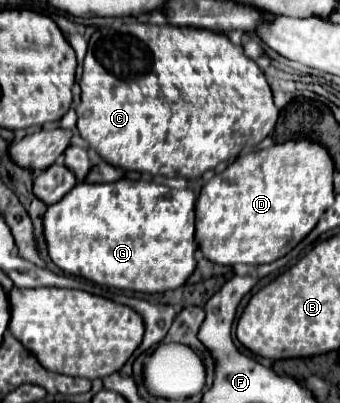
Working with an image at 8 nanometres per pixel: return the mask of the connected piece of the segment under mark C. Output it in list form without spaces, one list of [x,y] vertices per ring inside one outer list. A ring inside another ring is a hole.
[[[112,21],[112,23],[108,23],[108,25],[102,25],[102,27],[92,35],[92,39],[90,39],[88,53],[86,53],[86,57],[84,57],[84,73],[82,73],[82,79],[80,79],[80,87],[82,87],[82,103],[78,105],[76,113],[78,113],[78,131],[80,131],[82,139],[84,139],[104,161],[108,161],[108,163],[114,165],[114,167],[124,167],[124,169],[130,169],[130,171],[140,171],[140,173],[150,173],[150,175],[162,175],[162,177],[180,177],[180,175],[184,175],[184,179],[198,179],[202,173],[206,173],[208,169],[214,169],[214,167],[220,165],[222,161],[228,161],[230,157],[236,157],[240,151],[258,145],[258,143],[274,129],[276,119],[278,119],[278,109],[276,109],[276,105],[274,105],[274,101],[272,101],[270,85],[268,85],[264,73],[260,71],[260,67],[254,65],[254,61],[244,55],[242,47],[240,47],[240,45],[234,45],[224,33],[216,33],[216,31],[208,31],[208,29],[198,29],[198,27],[176,27],[176,25],[162,25],[162,27],[158,27],[158,25],[150,25],[150,23],[120,23],[120,21]],[[258,131],[262,131],[260,139],[258,139],[258,135],[256,135]]]

